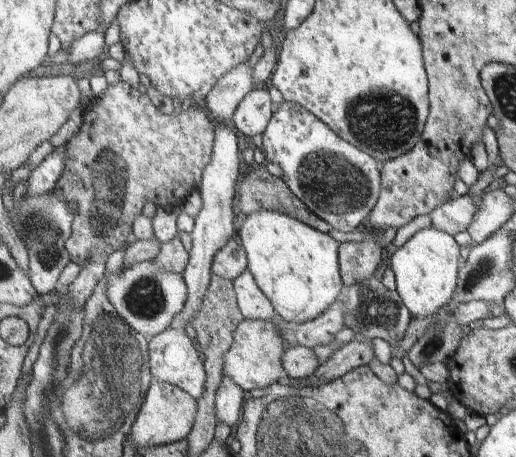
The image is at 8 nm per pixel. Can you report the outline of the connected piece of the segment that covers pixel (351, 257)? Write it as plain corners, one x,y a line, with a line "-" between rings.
346,242
340,248
340,271
345,287
368,281
381,266
381,246
375,242

